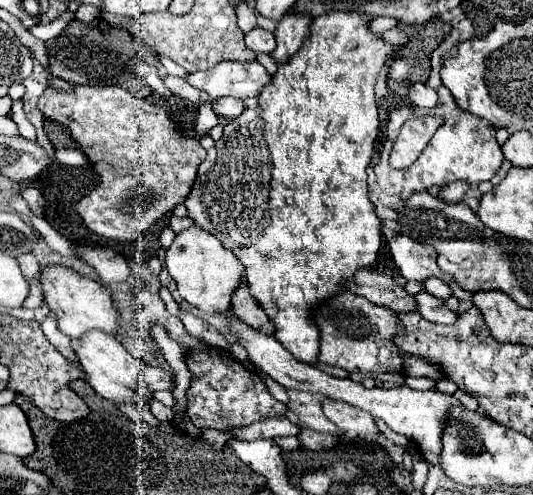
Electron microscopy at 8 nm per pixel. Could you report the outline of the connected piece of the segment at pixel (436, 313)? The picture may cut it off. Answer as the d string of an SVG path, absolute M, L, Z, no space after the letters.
M425 290L415 294L415 302L417 302L417 314L421 314L421 318L425 320L433 320L435 324L453 324L457 320L457 314L451 312L443 300L431 296Z

